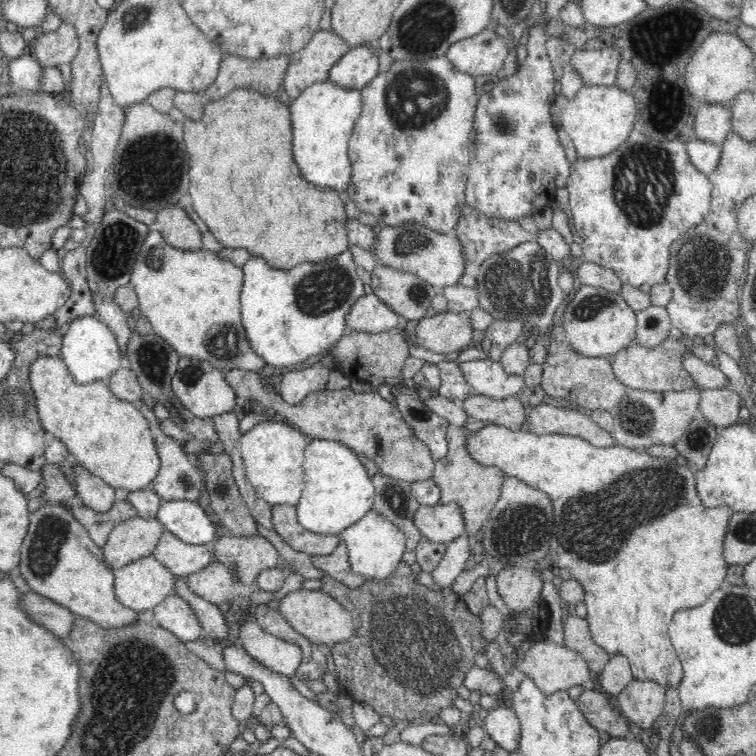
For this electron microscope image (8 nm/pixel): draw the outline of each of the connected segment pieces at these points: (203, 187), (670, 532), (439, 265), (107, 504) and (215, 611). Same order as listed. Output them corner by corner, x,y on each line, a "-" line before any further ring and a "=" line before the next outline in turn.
237,89
226,97
210,101
198,120
186,119
182,123
190,156
193,209
218,243
245,248
252,255
262,256
271,267
284,270
303,262
324,263
349,248
346,211
338,192
320,190
306,182
294,162
288,106
273,95
263,97
257,91
=
493,424
472,434
471,438
467,439
467,450
475,462
483,466
496,467
502,470
506,477
522,479
528,486
544,492
551,499
554,508
554,532
552,532
554,542
550,545
548,552
550,552
550,558
553,559
555,569
565,568
570,571
573,579
582,583
582,589
584,589
583,602
587,608
585,619
588,621
590,636
594,639
594,642
606,650
606,653
610,656
624,655
630,663
634,678
650,679
660,683
665,688
679,685
683,677
683,668
680,659
675,655
675,650
670,644
667,628
670,626
670,618
674,616
674,612
678,612
682,608
700,606
702,602
706,602
710,594
720,588
722,582
725,582
728,565
723,558
724,538
728,531
730,516
733,514
731,509
728,506
710,508
702,503
697,494
694,471
688,465
684,466
684,464
680,464
676,460
670,460
670,458
653,458
647,453
640,454
640,452
635,452
630,447
621,445
604,448
596,447
579,437
558,433
537,435
530,431
512,431
=
414,221
407,223
396,227
381,226
377,229
379,244
372,246
370,250
377,264
418,275
418,278
425,279
437,288
458,284
467,264
462,255
460,239
453,234
437,234
434,230
=
75,464
70,474
74,477
76,496
84,506
96,512
111,510
116,502
114,488
80,464
=
175,576
173,592
188,601
188,604
192,607
192,610
200,621
205,636
217,642
228,638
229,628
224,619
224,612
220,610
217,604
208,602
197,594
194,594
194,591
190,590
187,583
184,583
182,579
175,578

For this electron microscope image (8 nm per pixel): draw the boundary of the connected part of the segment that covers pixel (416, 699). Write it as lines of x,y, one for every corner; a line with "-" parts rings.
408,570
408,574
398,574
398,576
390,575
382,581
366,580
362,586
353,588
348,587
336,579
332,580
332,577
322,580
322,582
324,582
324,592
332,594
330,596
334,597
342,606
351,612
356,628
353,636
350,637
348,641
333,642
331,646
332,662
337,671
336,679
341,692
344,692
346,696
352,697
354,700
361,700
362,703
367,703
372,706
378,715
387,715
395,719
396,738
400,738
404,743
410,743
412,745
420,744
422,740
418,740
418,728
422,728
422,732
426,734
426,730
428,730
430,726
444,726
445,722
444,719
442,719
442,710
451,707
454,702
462,702
462,675
469,669
471,659
479,650
480,646
479,643
474,642
470,637
468,638
470,632
464,628
472,628
472,634
478,636
481,627
480,617
476,618
476,615
474,615
474,618
472,618
472,614
468,614
467,606
461,599
460,604
457,605
457,611
453,612
450,610
451,607
448,604
440,604
439,600
442,597
441,591
435,592
429,587
416,583
416,581
410,578
410,570

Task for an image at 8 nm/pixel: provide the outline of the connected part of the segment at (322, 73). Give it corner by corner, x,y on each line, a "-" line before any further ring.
327,28
314,32
310,42
290,55
283,79
286,93
296,99
307,87
330,79
330,68
352,47

